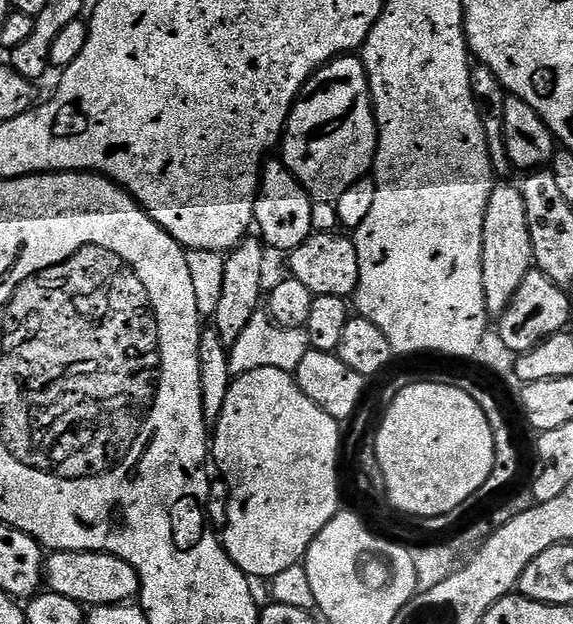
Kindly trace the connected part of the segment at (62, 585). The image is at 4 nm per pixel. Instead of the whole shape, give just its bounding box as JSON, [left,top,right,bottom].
[45,550,141,608]

